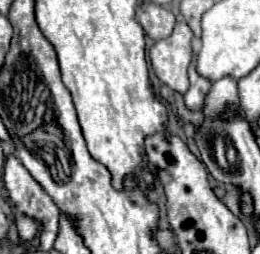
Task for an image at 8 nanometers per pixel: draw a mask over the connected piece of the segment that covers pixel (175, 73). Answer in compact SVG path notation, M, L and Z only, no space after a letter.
M176 23L174 33L156 41L150 51L150 65L156 77L176 93L188 89L188 65L192 61L192 29L186 23Z

